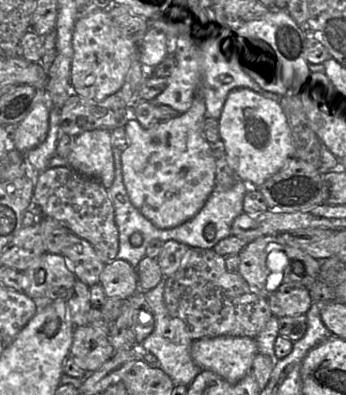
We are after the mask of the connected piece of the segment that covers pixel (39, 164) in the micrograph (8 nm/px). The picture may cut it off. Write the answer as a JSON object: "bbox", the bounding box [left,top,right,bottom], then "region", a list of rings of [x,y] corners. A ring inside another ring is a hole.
{"bbox":[25,108,61,175],"region":[[[51,108],[49,114],[49,130],[45,141],[25,153],[25,160],[30,165],[30,168],[36,171],[36,175],[48,168],[49,161],[55,155],[57,142],[61,137],[59,112],[60,109]]]}

